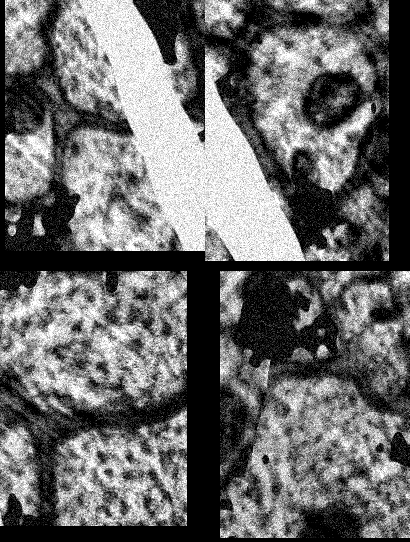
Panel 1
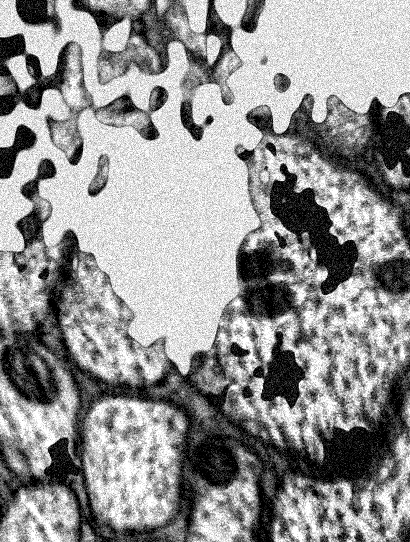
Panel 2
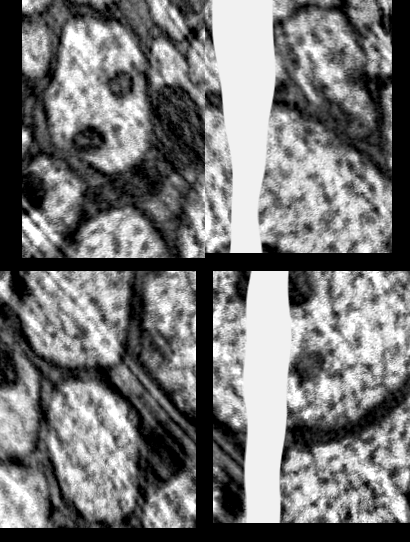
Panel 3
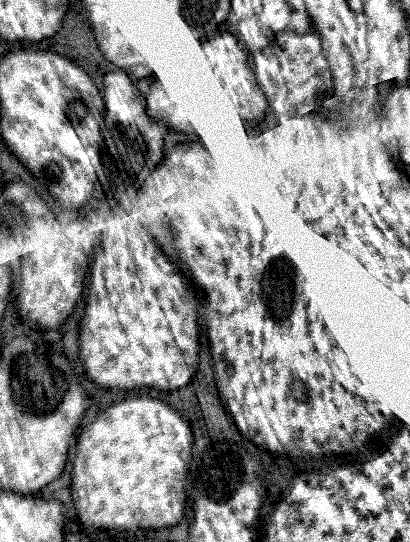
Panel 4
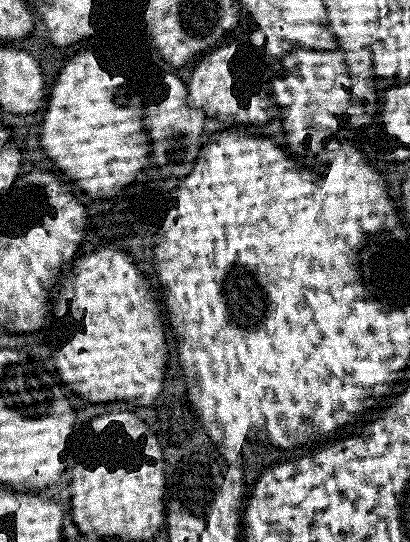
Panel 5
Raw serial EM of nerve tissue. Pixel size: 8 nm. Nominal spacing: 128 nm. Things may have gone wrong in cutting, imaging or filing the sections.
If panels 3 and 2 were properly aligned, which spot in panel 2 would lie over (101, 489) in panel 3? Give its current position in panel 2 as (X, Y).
(131, 496)

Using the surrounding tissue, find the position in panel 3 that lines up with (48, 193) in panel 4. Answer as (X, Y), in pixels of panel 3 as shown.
(80, 159)

